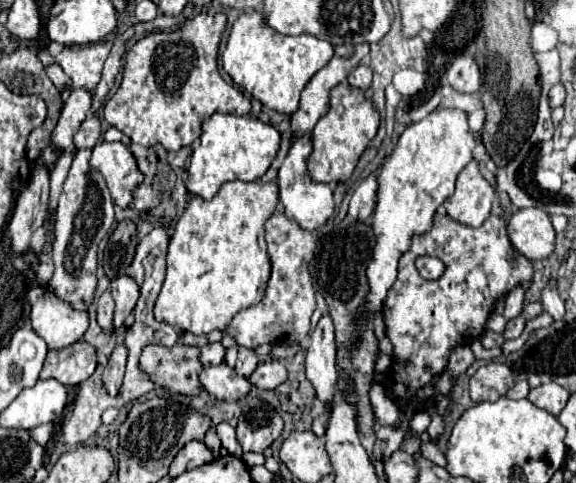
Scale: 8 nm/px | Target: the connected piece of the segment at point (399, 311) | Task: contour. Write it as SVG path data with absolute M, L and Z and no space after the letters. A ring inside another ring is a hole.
M440 207L434 215L432 229L424 235L416 235L416 239L412 239L410 251L400 257L398 279L392 285L392 289L388 291L388 299L386 299L384 309L382 309L382 317L386 323L386 335L394 345L394 363L392 363L390 371L386 373L386 377L388 377L386 389L392 395L394 403L398 407L402 407L412 399L412 395L420 387L432 385L438 379L438 375L444 371L452 347L468 345L472 339L478 339L486 331L484 323L486 323L488 315L492 313L494 303L500 297L508 295L508 291L512 287L516 287L518 283L528 287L532 273L534 273L532 263L524 255L514 259L512 245L510 245L510 239L506 235L506 221L500 215L492 213L484 221L484 225L476 229L476 227L470 227L470 225L464 225L464 223L450 219L448 213ZM418 255L438 257L446 265L442 277L438 277L436 281L428 281L428 279L420 277L420 273L416 271L416 265L414 265L414 259Z

